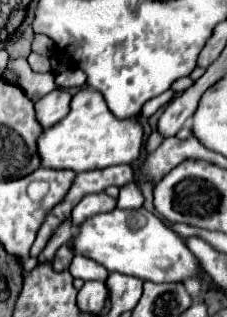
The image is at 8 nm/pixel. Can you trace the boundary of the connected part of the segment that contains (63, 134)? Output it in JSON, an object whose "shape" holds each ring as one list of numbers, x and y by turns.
{"shape":[[83,86,71,100,71,112,41,134,39,156,45,168,87,172,115,164,135,164,141,158,143,142,141,116,133,116,133,120,119,120,117,116,111,116,101,92]]}

